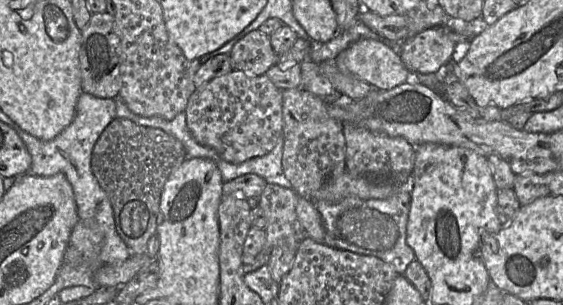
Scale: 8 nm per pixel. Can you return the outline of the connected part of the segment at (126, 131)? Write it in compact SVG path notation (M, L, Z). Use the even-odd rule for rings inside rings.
M115 118L104 129L92 153L92 171L110 199L116 230L130 255L147 252L148 241L157 232L161 194L170 175L185 161L183 144L158 128Z

